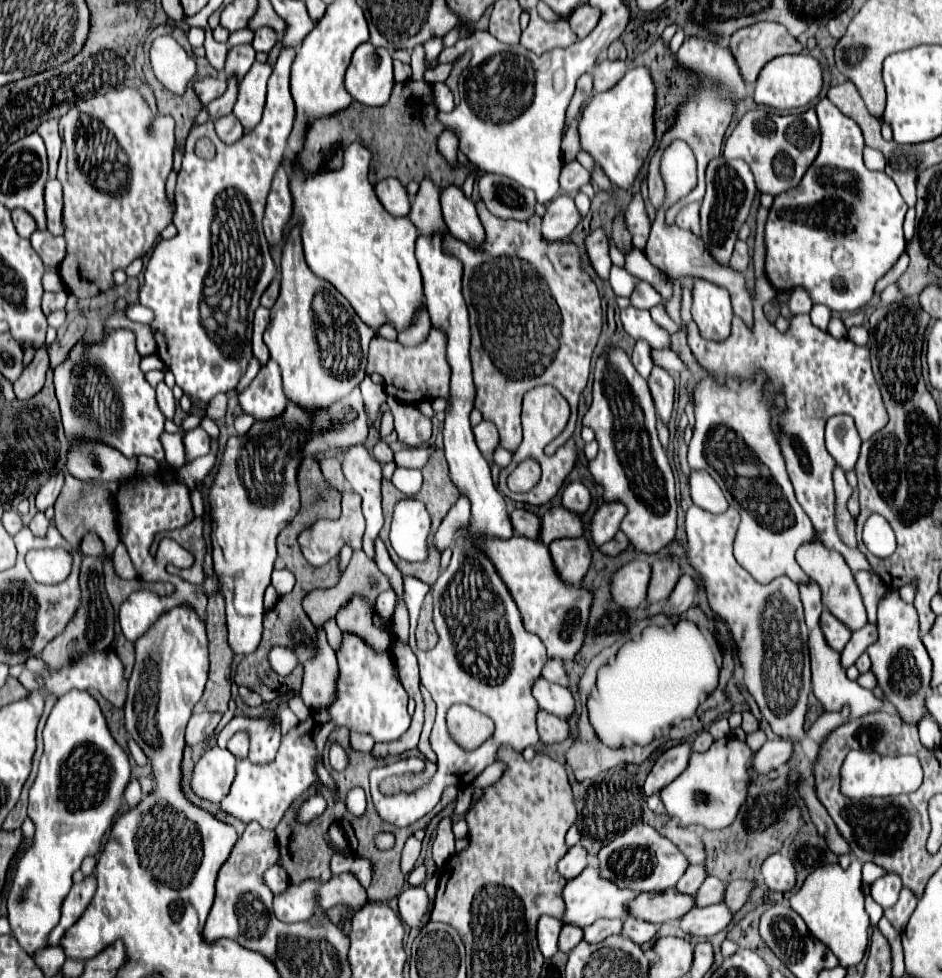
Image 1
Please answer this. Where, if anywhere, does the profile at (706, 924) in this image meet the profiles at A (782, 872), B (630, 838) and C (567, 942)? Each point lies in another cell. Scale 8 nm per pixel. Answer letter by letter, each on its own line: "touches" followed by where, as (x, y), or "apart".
A: apart
B: apart
C: apart

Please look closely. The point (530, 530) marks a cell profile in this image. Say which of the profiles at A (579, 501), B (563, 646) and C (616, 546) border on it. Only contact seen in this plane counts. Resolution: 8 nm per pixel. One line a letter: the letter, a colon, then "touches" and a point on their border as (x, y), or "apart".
A: apart
B: touches (525, 537)
C: apart

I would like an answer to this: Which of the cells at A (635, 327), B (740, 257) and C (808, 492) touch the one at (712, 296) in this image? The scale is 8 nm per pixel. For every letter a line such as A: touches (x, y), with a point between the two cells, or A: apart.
A: apart
B: apart
C: touches (712, 340)

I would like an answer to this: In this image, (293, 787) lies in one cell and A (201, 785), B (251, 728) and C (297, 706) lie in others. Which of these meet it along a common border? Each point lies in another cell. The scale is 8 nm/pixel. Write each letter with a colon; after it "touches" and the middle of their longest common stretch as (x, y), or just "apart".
A: touches (231, 783)
B: touches (269, 761)
C: touches (307, 716)

